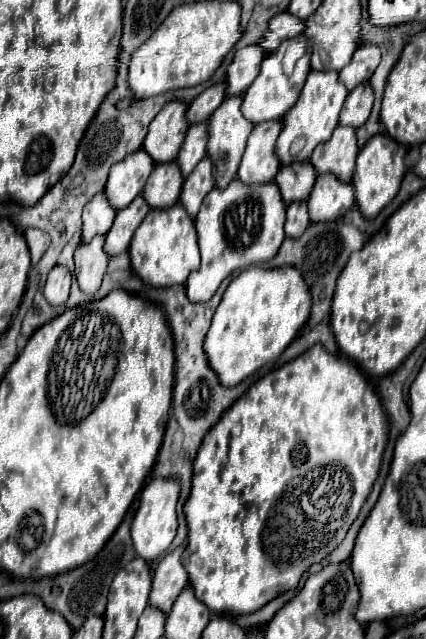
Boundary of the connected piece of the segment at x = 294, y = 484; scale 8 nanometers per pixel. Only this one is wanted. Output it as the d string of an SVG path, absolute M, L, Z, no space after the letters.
M314 345L290 363L282 365L280 369L268 371L262 379L258 379L250 389L236 399L236 403L220 417L216 427L208 431L204 437L200 451L194 461L194 475L192 475L192 489L184 503L184 513L188 521L188 545L182 555L182 563L190 577L190 587L194 589L196 597L212 611L228 617L248 615L264 607L268 601L278 597L280 593L294 589L302 577L302 573L314 565L320 563L324 557L328 557L344 539L348 527L358 517L360 507L364 499L370 495L372 485L378 477L378 469L382 463L382 453L388 441L388 417L386 411L372 389L372 385L364 379L360 369L346 357L332 355L324 351L322 345Z

